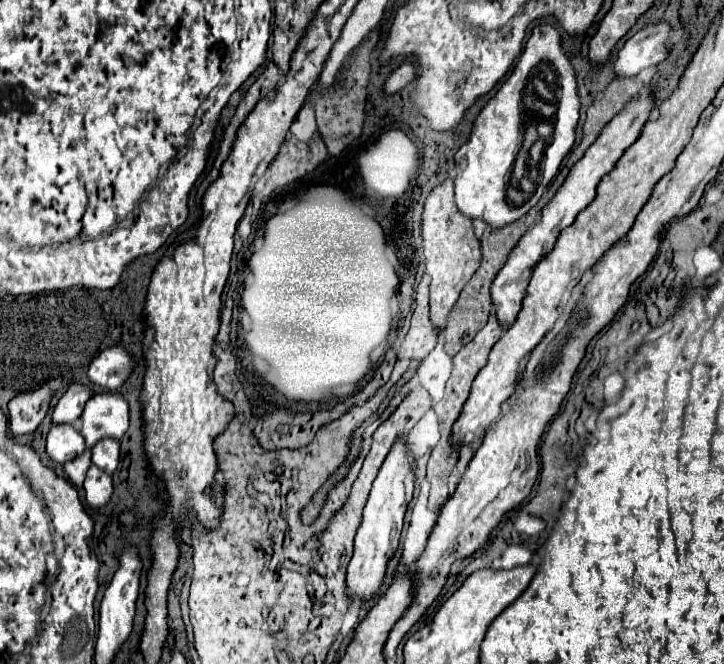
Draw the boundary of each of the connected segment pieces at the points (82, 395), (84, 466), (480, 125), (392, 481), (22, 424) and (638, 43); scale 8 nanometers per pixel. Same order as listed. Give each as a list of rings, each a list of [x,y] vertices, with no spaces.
[[[72,384],[66,390],[66,394],[58,400],[56,408],[54,408],[54,414],[52,414],[54,424],[60,424],[60,422],[74,424],[80,418],[82,410],[84,410],[84,406],[86,406],[86,402],[90,400],[92,394],[94,392],[88,386],[84,386],[84,384]]]
[[[86,448],[80,456],[76,456],[76,460],[70,460],[64,464],[64,472],[68,476],[68,480],[76,486],[76,488],[82,488],[82,482],[84,482],[84,476],[90,468],[92,460],[90,460],[90,448]]]
[[[550,20],[536,24],[528,38],[512,76],[500,86],[496,96],[482,108],[472,128],[470,140],[456,152],[456,206],[468,218],[482,218],[492,228],[502,228],[522,218],[530,208],[538,204],[544,188],[554,178],[560,162],[570,152],[576,138],[580,100],[576,94],[576,76],[562,50],[560,34]]]
[[[400,440],[400,444],[394,444],[392,452],[384,460],[362,512],[362,524],[354,538],[354,554],[346,574],[350,598],[360,596],[360,600],[370,600],[382,586],[386,564],[398,548],[406,506],[412,500],[412,490],[414,490],[414,472],[412,468],[408,468],[408,460],[404,460],[404,440]]]
[[[38,386],[28,392],[20,392],[8,404],[10,410],[10,430],[14,436],[32,434],[44,420],[52,400],[52,390],[48,386]]]
[[[668,22],[650,24],[644,30],[636,32],[618,52],[618,58],[614,62],[614,72],[618,76],[636,76],[644,68],[666,60],[670,52],[666,46],[670,32],[672,26]]]

